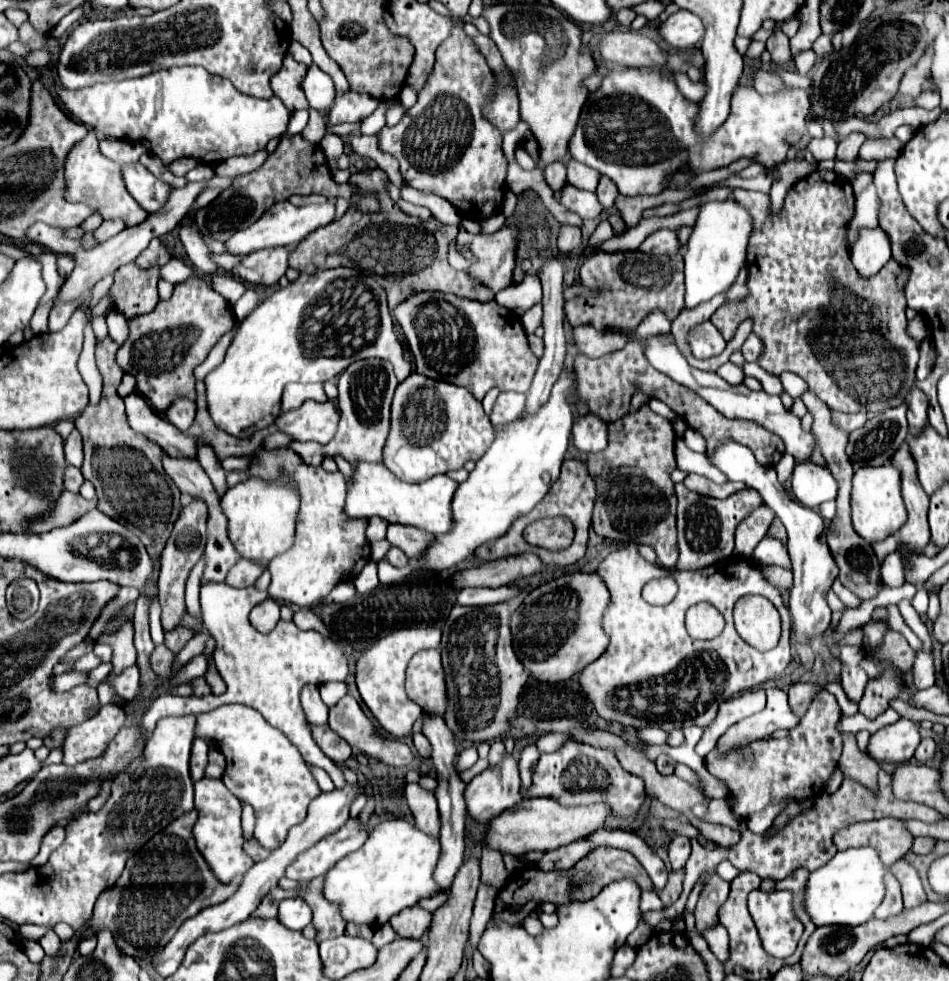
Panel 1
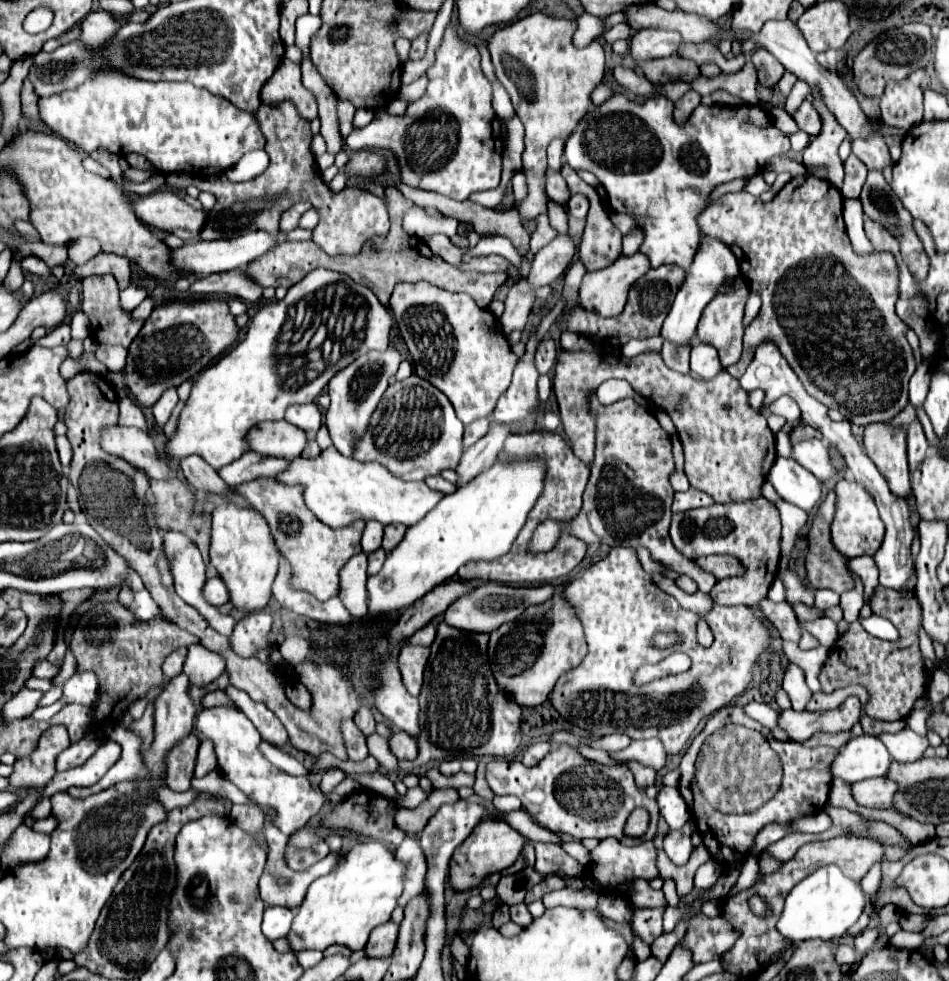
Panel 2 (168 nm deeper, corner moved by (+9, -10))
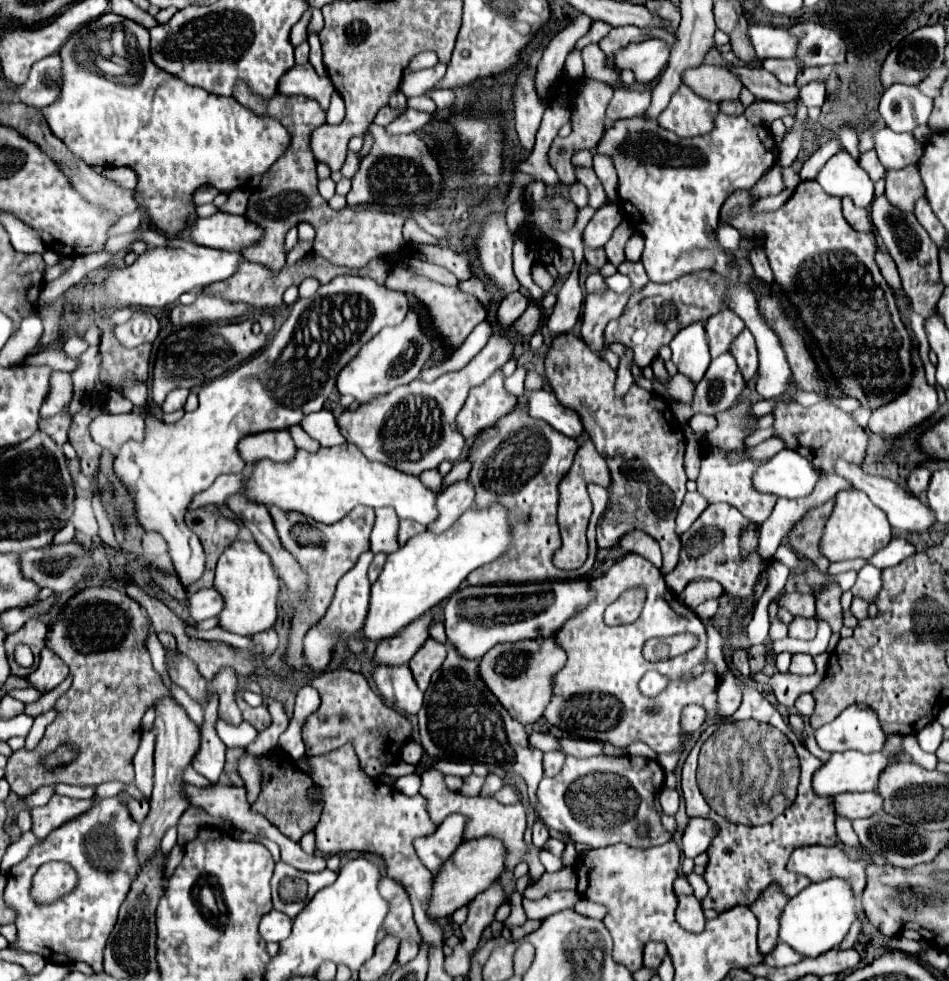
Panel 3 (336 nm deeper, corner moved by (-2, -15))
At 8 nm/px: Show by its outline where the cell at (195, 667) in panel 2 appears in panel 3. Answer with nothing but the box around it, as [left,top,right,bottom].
[193,694,227,784]

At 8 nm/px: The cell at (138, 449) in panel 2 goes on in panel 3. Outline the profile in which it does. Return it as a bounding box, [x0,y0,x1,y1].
[91,414,145,452]

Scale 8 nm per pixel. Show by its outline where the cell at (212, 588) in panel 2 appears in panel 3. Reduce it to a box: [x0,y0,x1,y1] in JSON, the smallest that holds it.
[189,588,223,622]

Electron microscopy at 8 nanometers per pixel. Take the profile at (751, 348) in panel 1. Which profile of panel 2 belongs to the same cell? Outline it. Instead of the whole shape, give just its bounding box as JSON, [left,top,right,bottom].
[698,277,746,367]

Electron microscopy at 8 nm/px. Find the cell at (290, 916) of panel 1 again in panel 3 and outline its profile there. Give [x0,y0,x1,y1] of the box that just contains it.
[259,910,293,942]

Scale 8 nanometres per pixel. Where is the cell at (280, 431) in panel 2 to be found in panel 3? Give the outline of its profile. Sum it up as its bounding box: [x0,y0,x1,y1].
[239,430,297,464]

